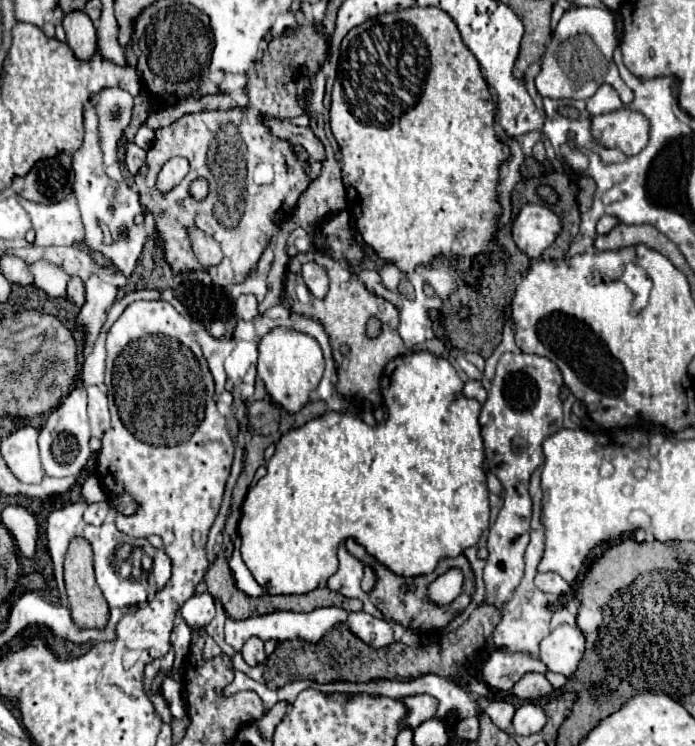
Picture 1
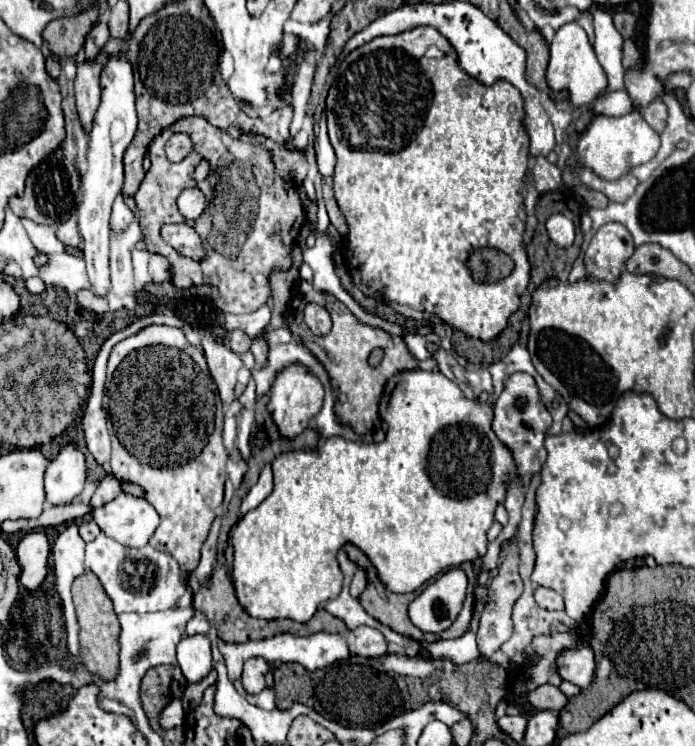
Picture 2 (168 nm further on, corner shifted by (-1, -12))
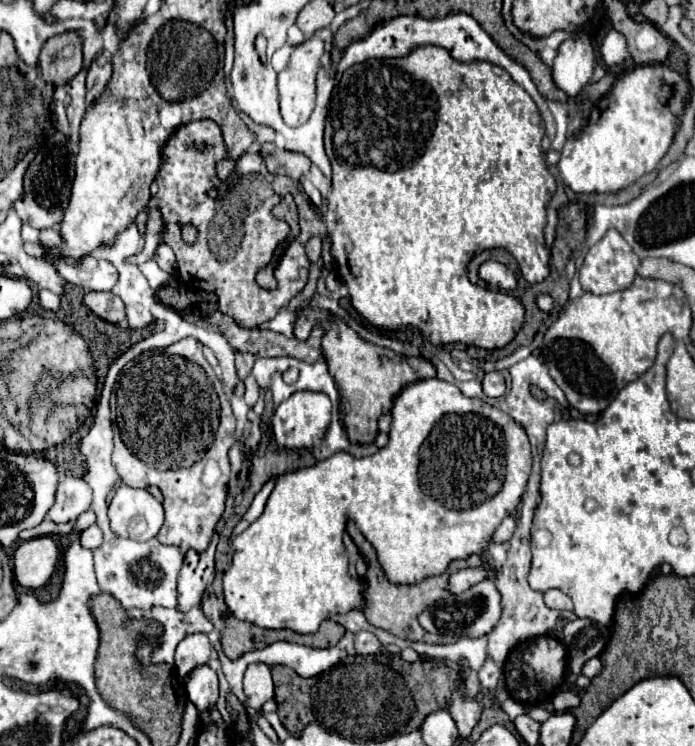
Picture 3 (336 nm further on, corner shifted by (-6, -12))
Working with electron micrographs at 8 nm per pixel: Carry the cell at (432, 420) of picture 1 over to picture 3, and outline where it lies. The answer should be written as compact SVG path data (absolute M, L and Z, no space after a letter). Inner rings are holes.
M424 378L416 380L412 384L406 384L400 394L394 398L394 406L391 409L390 442L388 446L380 448L372 456L356 458L348 452L336 452L330 458L316 462L314 466L298 468L294 472L286 472L276 478L276 486L266 502L266 508L262 516L252 522L240 536L234 538L234 554L232 554L232 566L223 576L223 593L226 596L226 604L230 612L246 622L252 622L260 628L292 628L294 632L300 634L314 634L320 626L322 620L336 612L348 612L348 608L358 608L363 612L365 584L362 579L355 579L348 573L348 555L343 543L344 532L346 532L346 522L352 518L358 526L358 530L364 534L364 538L374 546L378 554L378 562L382 564L388 580L392 584L418 584L424 578L430 576L440 576L442 572L448 570L452 560L468 560L472 554L484 554L490 546L492 534L502 522L502 518L510 516L520 502L520 496L526 488L528 474L532 468L532 456L530 456L530 442L520 424L516 424L508 414L492 408L484 400L478 398L468 398L464 396L452 382L440 380L440 378Z

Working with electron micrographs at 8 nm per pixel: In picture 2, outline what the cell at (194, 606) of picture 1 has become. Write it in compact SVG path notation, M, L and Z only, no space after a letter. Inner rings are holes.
M203 634L183 636L177 646L177 660L187 684L201 682L213 668L209 638Z

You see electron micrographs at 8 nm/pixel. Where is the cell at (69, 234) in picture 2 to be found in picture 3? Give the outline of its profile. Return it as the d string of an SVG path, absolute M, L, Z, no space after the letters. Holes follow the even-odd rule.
M48 228L48 230L42 230L40 232L40 242L46 246L46 248L60 248L64 244L62 240L62 234L58 228Z

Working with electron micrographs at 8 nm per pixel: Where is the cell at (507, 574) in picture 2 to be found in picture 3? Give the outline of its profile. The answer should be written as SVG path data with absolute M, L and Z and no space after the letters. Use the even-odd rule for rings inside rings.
M488 656L488 658L484 660L484 664L482 664L480 672L478 672L478 678L480 678L482 688L492 692L492 690L496 688L496 682L498 682L500 674L502 674L502 668L500 668L500 666L498 666L498 664Z

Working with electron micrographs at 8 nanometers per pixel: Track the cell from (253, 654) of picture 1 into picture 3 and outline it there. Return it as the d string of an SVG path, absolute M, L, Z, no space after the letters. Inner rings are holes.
M254 662L246 668L244 674L244 694L248 696L248 706L260 710L266 700L274 696L274 684L270 668L262 662Z

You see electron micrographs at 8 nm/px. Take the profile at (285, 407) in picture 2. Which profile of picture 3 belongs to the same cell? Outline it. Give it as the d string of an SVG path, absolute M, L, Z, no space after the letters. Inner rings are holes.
M300 390L286 398L272 416L272 432L280 446L284 448L312 448L316 436L324 436L330 424L330 400L322 392Z

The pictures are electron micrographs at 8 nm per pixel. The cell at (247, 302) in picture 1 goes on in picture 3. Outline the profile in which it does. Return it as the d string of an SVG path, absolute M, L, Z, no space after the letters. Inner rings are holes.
M236 352L236 370L238 370L238 376L242 380L250 374L254 360L256 360L256 356L250 352Z

